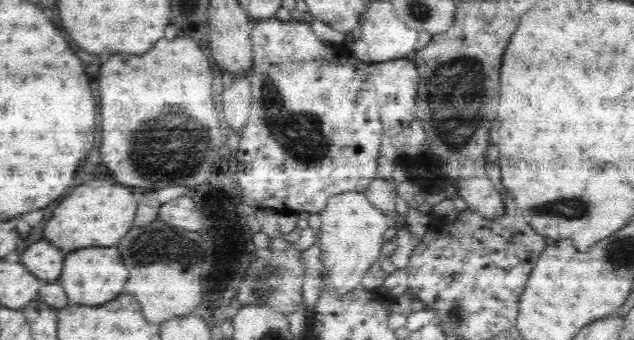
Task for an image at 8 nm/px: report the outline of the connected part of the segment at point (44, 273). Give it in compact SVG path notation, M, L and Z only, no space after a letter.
M38 241L22 253L22 263L38 280L54 282L62 276L65 257L58 247L48 241Z

